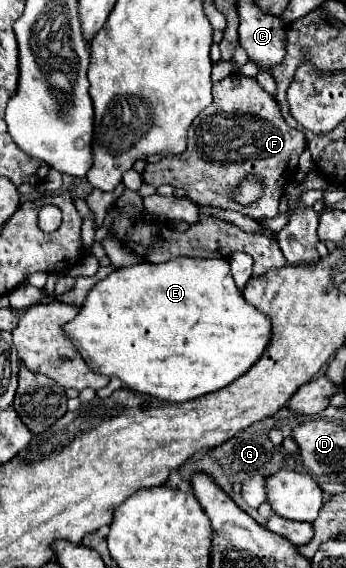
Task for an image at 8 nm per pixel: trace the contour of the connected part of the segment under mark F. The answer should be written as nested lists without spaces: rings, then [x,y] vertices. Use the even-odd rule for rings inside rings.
[[[233,73],[213,85],[213,103],[201,111],[195,119],[195,123],[189,127],[189,143],[187,149],[181,155],[163,157],[157,163],[149,163],[143,171],[143,181],[147,185],[159,187],[163,183],[169,183],[173,187],[183,187],[187,191],[187,197],[197,205],[209,205],[209,207],[221,207],[243,211],[251,219],[271,219],[279,215],[279,197],[283,195],[283,189],[289,181],[295,179],[297,173],[297,161],[299,155],[305,151],[305,135],[293,127],[289,127],[281,115],[281,109],[273,97],[269,97],[257,83],[257,79],[243,77],[241,73]],[[247,173],[257,173],[265,181],[265,193],[259,201],[255,201],[251,207],[241,207],[229,197],[229,189],[239,183],[241,177]]]

